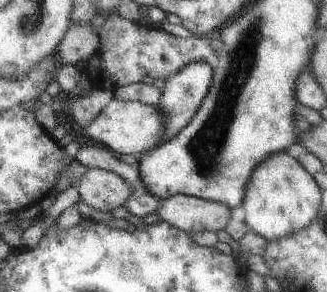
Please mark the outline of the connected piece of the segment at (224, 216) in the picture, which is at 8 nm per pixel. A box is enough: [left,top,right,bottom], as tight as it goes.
[156,194,231,234]

